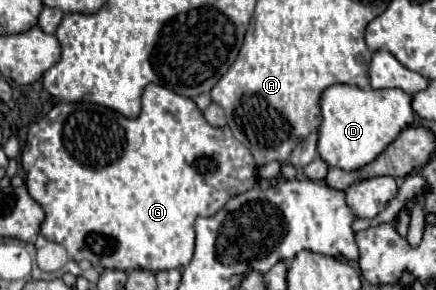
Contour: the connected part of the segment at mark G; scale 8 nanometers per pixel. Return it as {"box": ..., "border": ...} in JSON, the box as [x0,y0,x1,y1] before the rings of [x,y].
{"box":[21,85,257,271],"border":[[[147,85],[143,93],[143,111],[137,119],[127,119],[107,107],[101,105],[91,105],[91,103],[59,103],[55,105],[41,121],[33,123],[31,129],[28,129],[26,144],[21,152],[21,165],[25,169],[25,185],[29,195],[43,207],[45,211],[45,221],[41,225],[41,235],[47,241],[61,243],[69,259],[73,261],[83,261],[87,259],[93,267],[103,267],[103,269],[121,269],[121,271],[133,271],[133,269],[147,269],[147,271],[167,271],[167,269],[179,269],[185,267],[191,257],[193,257],[193,223],[197,217],[209,217],[215,215],[233,195],[239,195],[241,191],[249,191],[255,187],[257,181],[257,165],[253,161],[251,151],[243,145],[237,143],[229,127],[215,129],[211,127],[203,113],[197,109],[193,99],[177,95],[171,89],[165,89],[161,85]]]}

